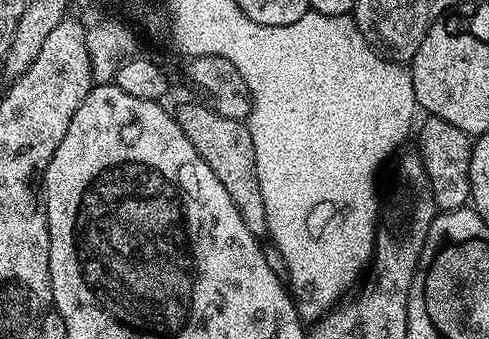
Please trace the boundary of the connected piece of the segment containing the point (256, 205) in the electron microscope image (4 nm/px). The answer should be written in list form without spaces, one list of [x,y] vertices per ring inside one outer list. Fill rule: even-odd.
[[[208,104],[181,105],[175,109],[177,125],[187,135],[191,147],[215,171],[215,179],[227,187],[227,195],[231,195],[231,203],[239,211],[243,223],[247,223],[247,231],[258,239],[268,234],[267,207],[263,207],[263,195],[259,191],[259,179],[255,167],[255,149],[251,143],[248,124],[244,120],[236,121],[219,115]]]

